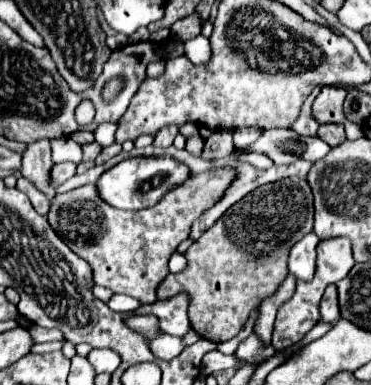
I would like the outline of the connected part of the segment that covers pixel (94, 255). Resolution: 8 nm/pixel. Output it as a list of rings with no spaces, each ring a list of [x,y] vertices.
[[[231,167],[189,177],[165,193],[157,205],[141,211],[117,211],[97,199],[95,185],[85,185],[57,195],[47,213],[47,221],[69,249],[91,265],[97,285],[135,297],[141,303],[153,303],[159,283],[169,275],[167,263],[171,253],[189,237],[191,223],[229,187],[229,179],[233,179]]]

